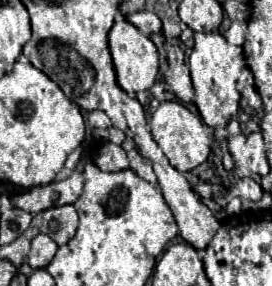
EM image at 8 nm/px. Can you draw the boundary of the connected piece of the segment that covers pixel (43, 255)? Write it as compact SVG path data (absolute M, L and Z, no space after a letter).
M37 234L33 240L31 240L31 250L29 250L29 266L33 270L37 268L45 268L49 264L49 260L53 258L55 254L55 244L45 236L45 234Z

